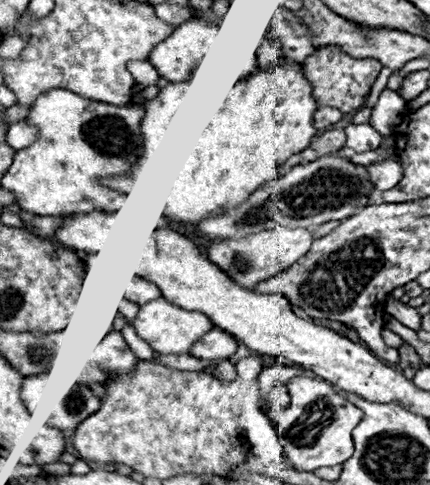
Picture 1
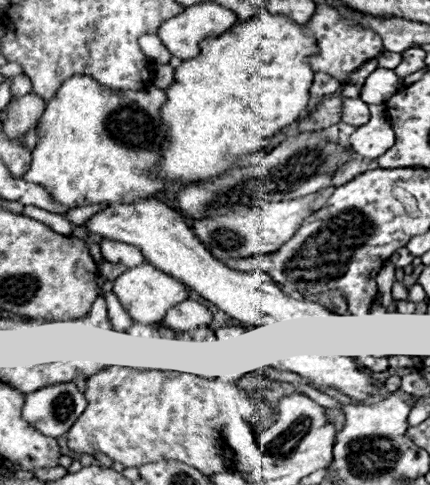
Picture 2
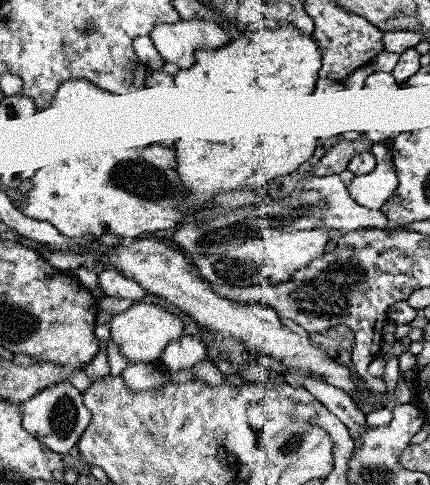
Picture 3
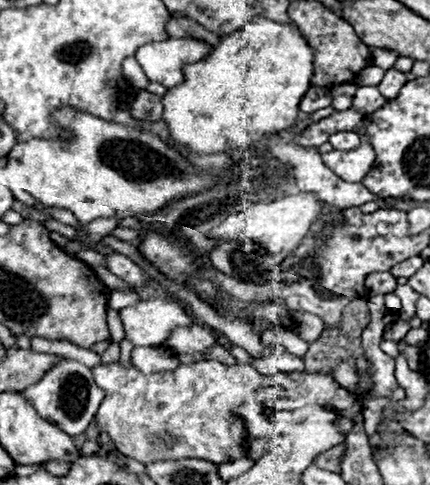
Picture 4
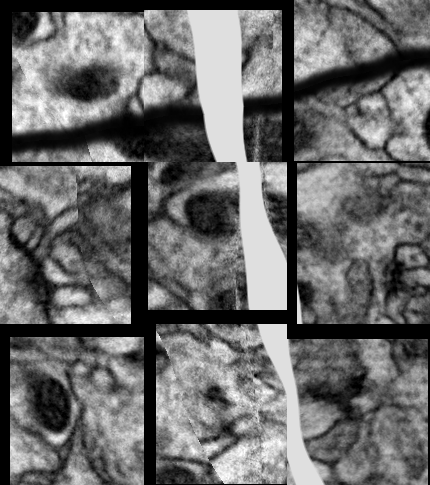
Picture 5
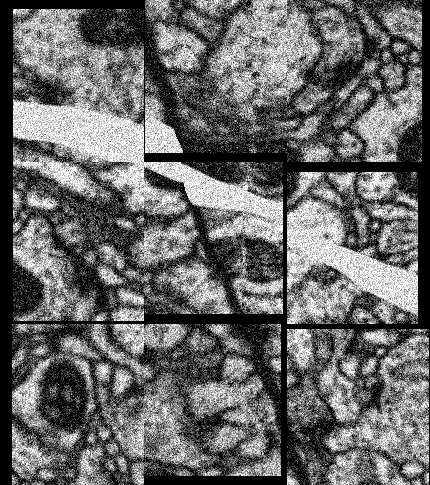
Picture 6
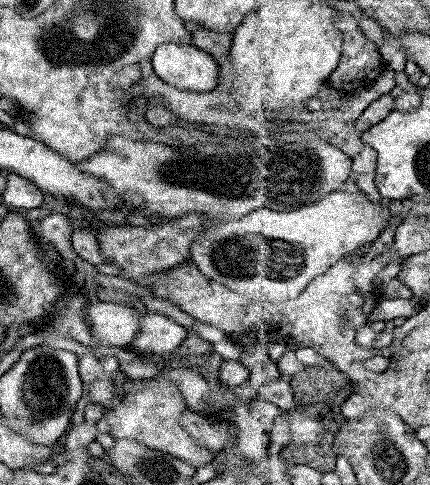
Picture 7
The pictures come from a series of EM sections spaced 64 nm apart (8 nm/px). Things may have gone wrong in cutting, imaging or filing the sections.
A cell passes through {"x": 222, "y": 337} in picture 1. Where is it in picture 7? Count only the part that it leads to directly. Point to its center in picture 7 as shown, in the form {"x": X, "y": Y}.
{"x": 157, "y": 336}

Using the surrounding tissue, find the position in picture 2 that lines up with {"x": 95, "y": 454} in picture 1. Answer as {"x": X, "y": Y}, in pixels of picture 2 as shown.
{"x": 84, "y": 452}

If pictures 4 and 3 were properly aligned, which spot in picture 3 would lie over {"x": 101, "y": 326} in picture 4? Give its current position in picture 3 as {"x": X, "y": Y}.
{"x": 87, "y": 340}

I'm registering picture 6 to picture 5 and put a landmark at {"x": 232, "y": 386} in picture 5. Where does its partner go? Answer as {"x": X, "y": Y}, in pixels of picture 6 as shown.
{"x": 241, "y": 406}

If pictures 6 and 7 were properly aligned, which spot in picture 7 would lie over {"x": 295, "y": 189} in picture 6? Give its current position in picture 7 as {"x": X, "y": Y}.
{"x": 317, "y": 182}

